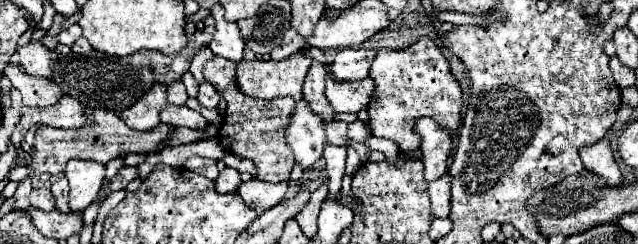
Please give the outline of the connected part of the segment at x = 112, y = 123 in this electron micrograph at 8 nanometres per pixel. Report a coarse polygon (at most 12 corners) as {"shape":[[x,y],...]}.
{"shape":[[85,106],[85,126],[39,126],[31,172],[65,172],[71,158],[107,164],[165,146],[173,126],[127,130]]}

